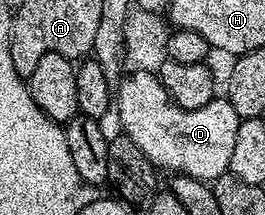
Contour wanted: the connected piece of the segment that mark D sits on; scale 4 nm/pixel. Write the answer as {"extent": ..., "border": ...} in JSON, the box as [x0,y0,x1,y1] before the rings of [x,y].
{"extent":[115,71,240,182],"border":[[[134,71],[131,75],[122,79],[116,89],[115,112],[119,114],[122,131],[143,149],[154,167],[208,182],[228,173],[240,122],[229,100],[217,96],[197,110],[179,108],[156,73]]]}

